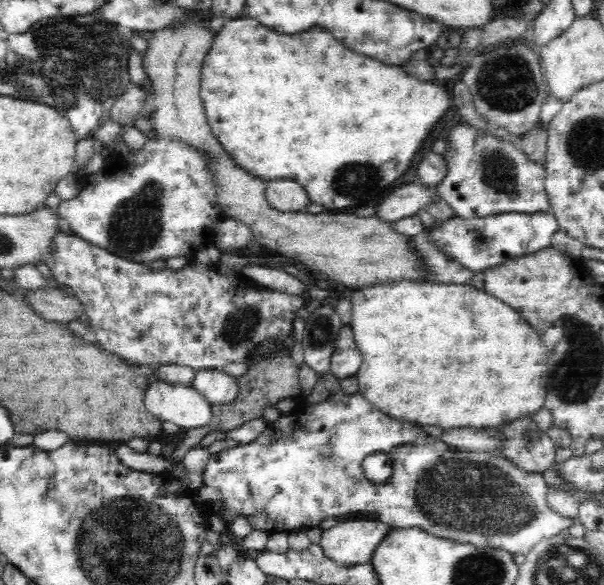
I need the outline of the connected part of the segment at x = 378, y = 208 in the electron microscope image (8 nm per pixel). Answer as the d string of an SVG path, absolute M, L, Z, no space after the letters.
M411 182L397 188L397 191L389 192L389 195L385 195L385 199L381 199L381 203L377 203L375 206L374 216L377 219L385 219L385 222L396 222L400 219L411 217L419 211L419 209L425 209L425 205L435 197L429 189L425 188L423 184L417 182Z

